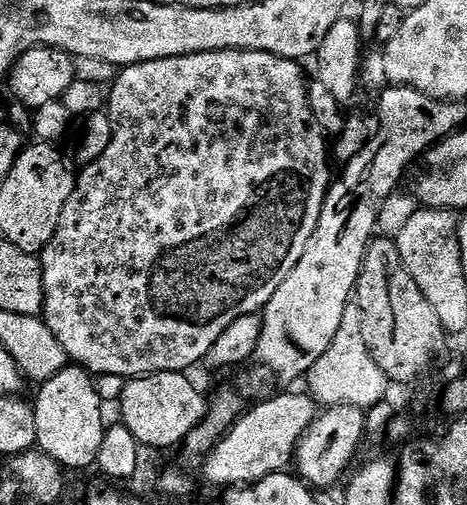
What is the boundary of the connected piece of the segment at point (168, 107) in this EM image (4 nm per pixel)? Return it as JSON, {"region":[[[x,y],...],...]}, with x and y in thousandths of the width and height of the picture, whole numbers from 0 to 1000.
{"region":[[[499,95],[497,99],[454,99],[452,103],[422,103],[420,107],[319,119],[298,127],[272,127],[255,141],[261,145],[246,154],[244,168],[233,168],[231,174],[231,228],[236,232],[236,279],[231,289],[223,297],[223,305],[214,305],[214,313],[206,313],[195,325],[182,327],[173,335],[176,343],[171,339],[165,343],[158,374],[137,408],[137,424],[128,424],[120,463],[111,471],[111,479],[103,479],[103,487],[86,501],[90,556],[99,576],[94,632],[101,646],[111,653],[111,661],[120,661],[128,685],[137,685],[143,707],[161,723],[182,729],[203,747],[223,741],[248,741],[251,745],[285,749],[291,745],[323,745],[328,737],[398,737],[407,733],[413,721],[430,723],[439,715],[445,693],[454,693],[454,677],[463,677],[463,669],[471,669],[471,661],[480,661],[480,653],[488,653],[488,646],[497,646],[497,638],[505,638],[505,630],[522,630],[522,622],[559,620],[563,616],[570,600],[582,590],[582,582],[591,580],[600,562],[617,550],[617,543],[642,517],[660,471],[668,469],[668,459],[677,455],[679,436],[685,432],[687,412],[694,408],[698,378],[711,362],[711,343],[707,345],[707,333],[698,327],[696,317],[700,271],[694,267],[690,251],[681,248],[679,238],[672,236],[672,222],[664,214],[660,156],[655,158],[653,147],[647,145],[647,133],[649,129],[636,119],[619,119],[580,103]]]}

